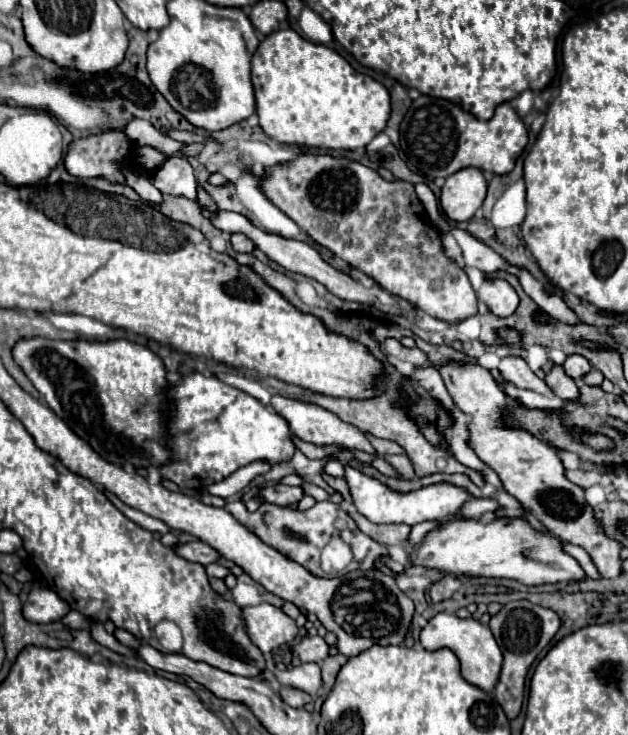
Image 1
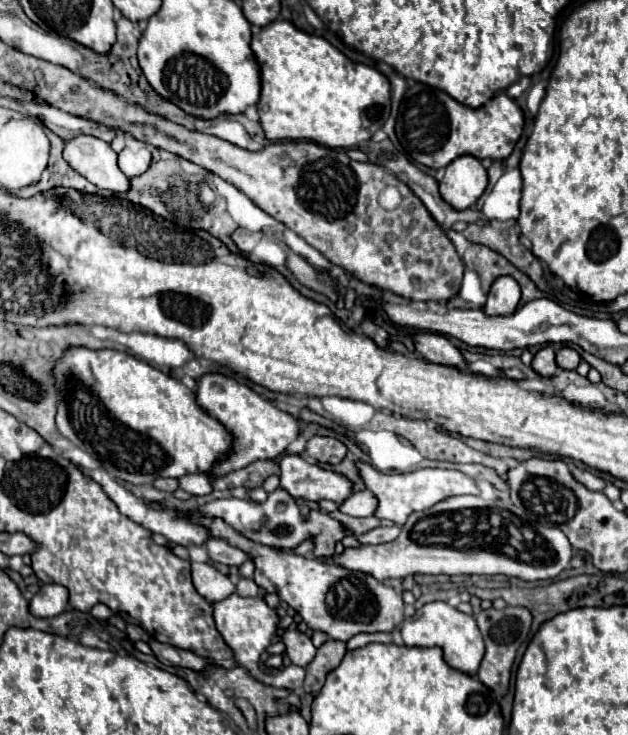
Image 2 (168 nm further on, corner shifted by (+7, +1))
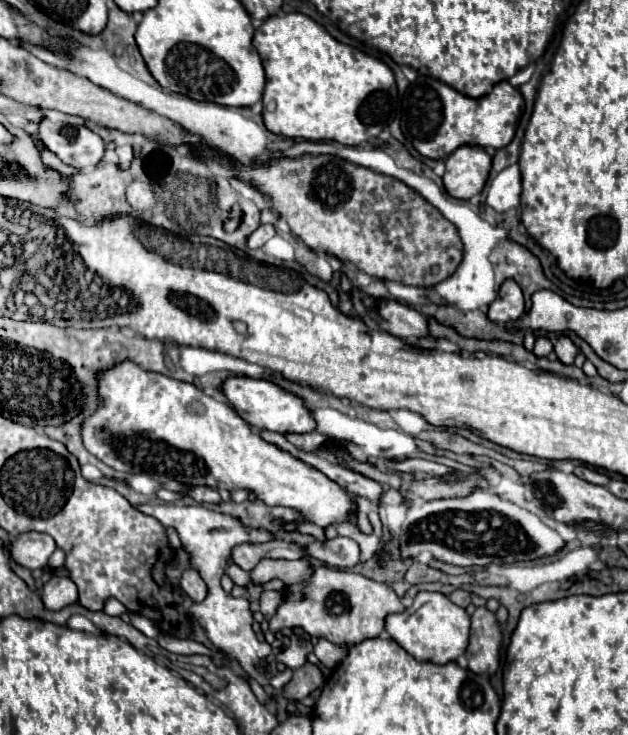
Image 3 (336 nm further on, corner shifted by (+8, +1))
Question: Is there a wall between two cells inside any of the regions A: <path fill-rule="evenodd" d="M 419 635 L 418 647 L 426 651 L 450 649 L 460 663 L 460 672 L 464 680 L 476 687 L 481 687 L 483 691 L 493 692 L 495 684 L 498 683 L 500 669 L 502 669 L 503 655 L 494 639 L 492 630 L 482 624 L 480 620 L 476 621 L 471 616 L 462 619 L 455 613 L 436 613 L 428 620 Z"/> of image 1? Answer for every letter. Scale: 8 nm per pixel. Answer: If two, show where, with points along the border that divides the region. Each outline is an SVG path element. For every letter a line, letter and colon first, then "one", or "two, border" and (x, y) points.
A: one

